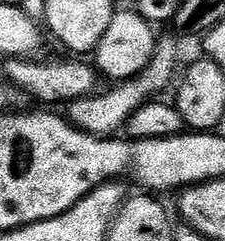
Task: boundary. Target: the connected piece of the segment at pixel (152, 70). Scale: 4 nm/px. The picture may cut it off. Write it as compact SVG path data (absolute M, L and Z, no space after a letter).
M160 37L153 58L139 75L122 81L115 89L105 94L94 94L83 99L72 101L67 108L69 122L94 136L110 137L116 135L141 104L152 101L171 82L177 68L177 44L171 38Z

